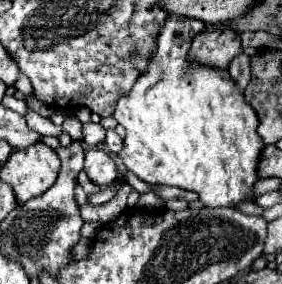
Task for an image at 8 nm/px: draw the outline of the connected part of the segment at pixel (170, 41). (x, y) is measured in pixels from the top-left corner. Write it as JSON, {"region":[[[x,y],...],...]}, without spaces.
{"region":[[[168,17],[160,35],[158,47],[148,69],[136,79],[136,85],[124,95],[114,111],[114,119],[124,125],[126,139],[120,159],[146,183],[174,185],[194,191],[204,207],[232,207],[238,209],[240,203],[254,201],[252,187],[258,181],[258,163],[264,149],[262,137],[256,135],[258,115],[244,101],[242,91],[238,91],[228,75],[228,71],[200,67],[196,63],[186,63],[186,55],[192,37],[202,31],[202,21],[188,17]]]}

